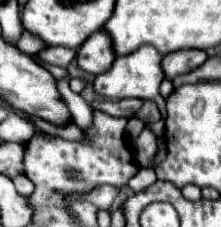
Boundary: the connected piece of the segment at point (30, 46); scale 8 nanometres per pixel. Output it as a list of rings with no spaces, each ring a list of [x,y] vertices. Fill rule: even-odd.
[[[25,34],[25,36],[19,40],[17,48],[19,48],[21,52],[25,52],[25,54],[37,54],[39,50],[43,50],[43,48],[45,48],[45,44],[43,44],[43,42],[37,42],[37,38],[33,38],[33,36]]]

